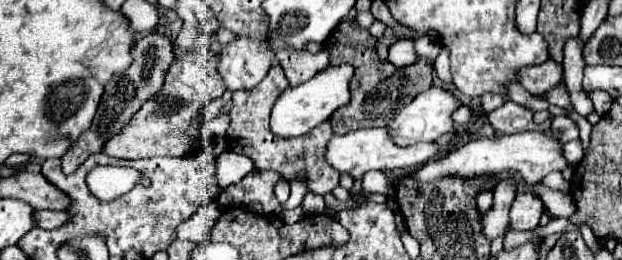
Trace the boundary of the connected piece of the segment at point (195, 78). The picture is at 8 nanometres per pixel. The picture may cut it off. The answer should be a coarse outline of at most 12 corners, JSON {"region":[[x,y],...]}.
{"region":[[212,51],[162,91],[104,145],[118,159],[196,155],[198,115],[222,97]]}

